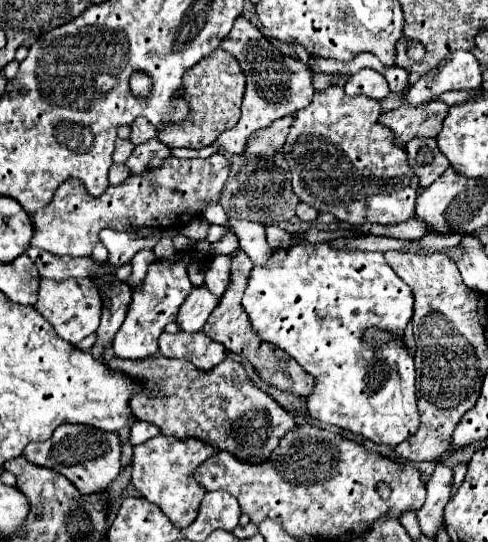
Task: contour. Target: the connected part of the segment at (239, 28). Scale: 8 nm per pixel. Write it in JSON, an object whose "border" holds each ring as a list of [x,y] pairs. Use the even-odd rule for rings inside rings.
{"border":[[[245,17],[235,19],[235,25],[231,29],[231,33],[227,35],[227,39],[223,39],[221,49],[231,53],[241,71],[245,73],[247,79],[247,87],[245,87],[245,95],[243,95],[243,107],[241,107],[241,119],[233,129],[227,129],[225,133],[221,133],[217,137],[217,141],[205,149],[185,149],[187,157],[201,157],[207,159],[213,153],[221,153],[227,151],[231,155],[239,155],[245,149],[247,137],[259,129],[269,127],[275,119],[285,117],[285,115],[295,115],[299,109],[307,107],[311,103],[313,97],[313,71],[309,69],[309,65],[295,57],[287,57],[283,55],[277,47],[273,47],[263,33],[249,23]]]}

